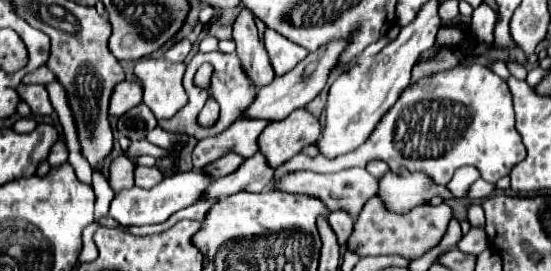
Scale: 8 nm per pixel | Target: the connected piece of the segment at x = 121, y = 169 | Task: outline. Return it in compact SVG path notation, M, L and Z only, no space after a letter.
M117 157L113 159L109 166L109 184L115 193L133 187L133 171L135 165L127 157Z

